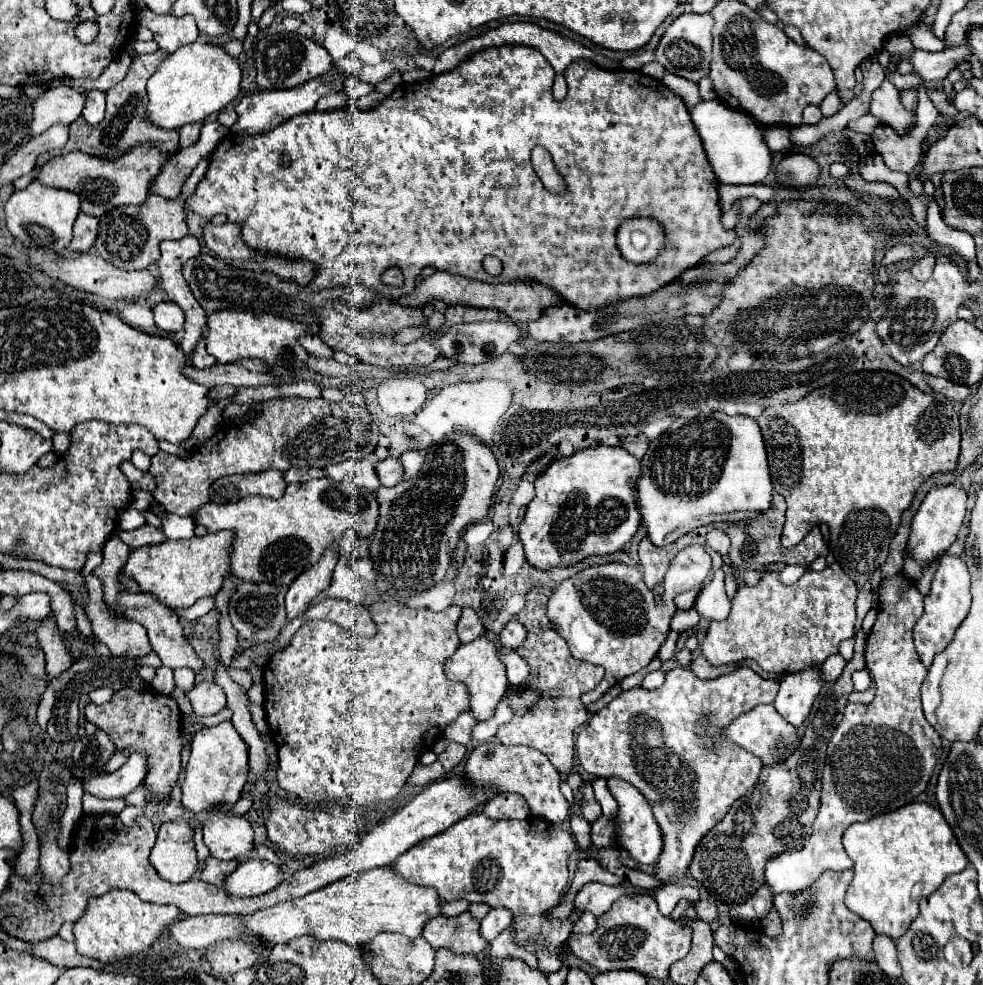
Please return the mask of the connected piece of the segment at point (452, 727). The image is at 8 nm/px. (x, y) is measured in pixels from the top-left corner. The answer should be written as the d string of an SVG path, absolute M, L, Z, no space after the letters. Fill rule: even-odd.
M467 712L459 714L449 726L447 730L443 732L443 736L433 744L433 752L435 754L441 754L451 742L457 742L457 744L469 744L471 742L471 730L473 726L477 724L477 720L473 720Z

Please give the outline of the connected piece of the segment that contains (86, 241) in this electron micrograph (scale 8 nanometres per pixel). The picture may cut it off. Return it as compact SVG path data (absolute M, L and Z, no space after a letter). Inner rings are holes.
M79 212L69 248L73 252L89 252L91 246L95 244L95 238L97 238L97 224L99 224L99 220L95 216L87 216L87 214Z

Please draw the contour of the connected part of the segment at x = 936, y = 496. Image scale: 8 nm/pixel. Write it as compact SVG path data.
M953 484L943 486L943 488L933 488L921 502L911 522L911 534L909 534L905 552L923 568L929 566L933 560L939 560L939 556L945 554L947 548L955 542L957 532L963 524L965 512L967 512L967 494L961 488Z

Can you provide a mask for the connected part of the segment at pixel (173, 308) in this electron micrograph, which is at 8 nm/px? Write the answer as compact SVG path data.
M157 302L153 306L153 316L155 316L157 328L161 328L163 332L183 330L185 316L183 316L181 308L177 308L177 304L173 304L173 302Z

